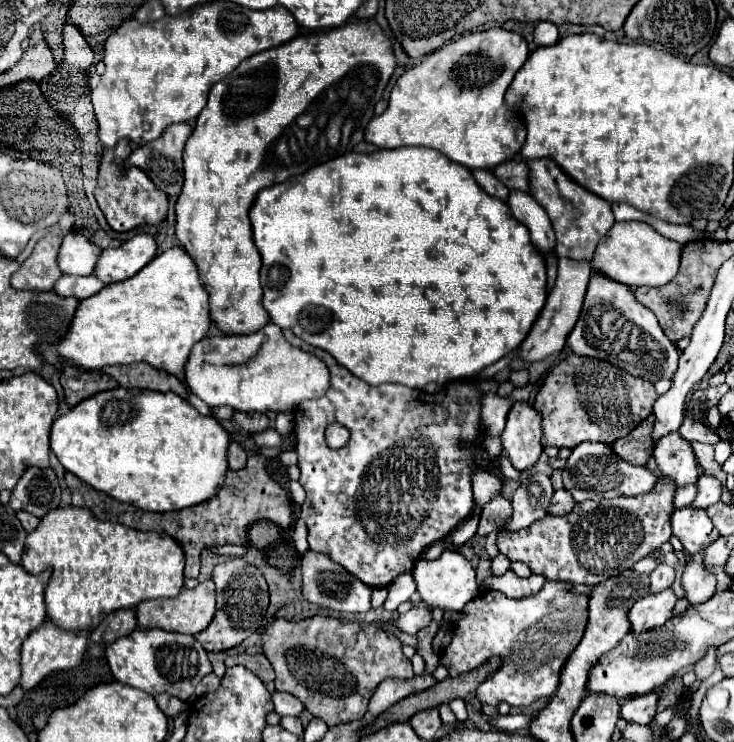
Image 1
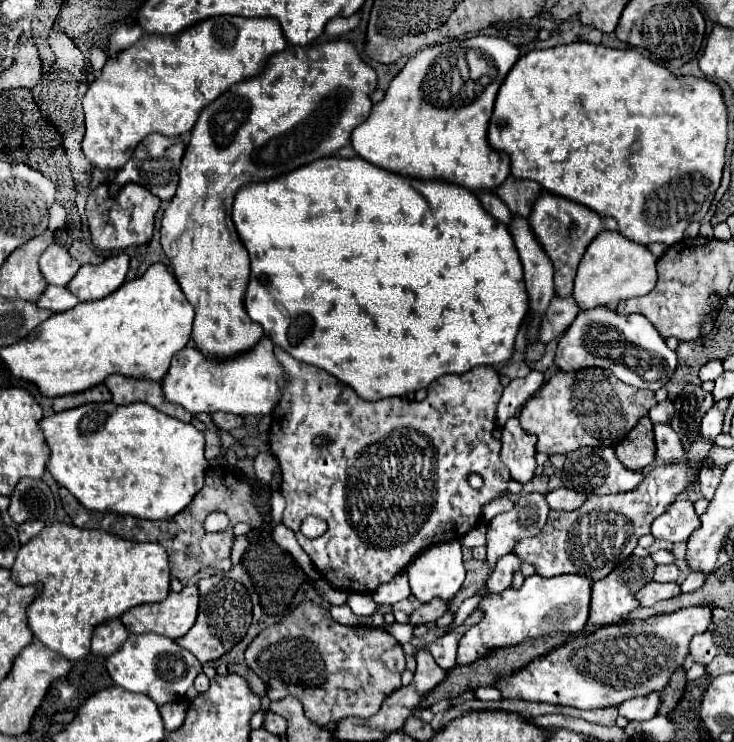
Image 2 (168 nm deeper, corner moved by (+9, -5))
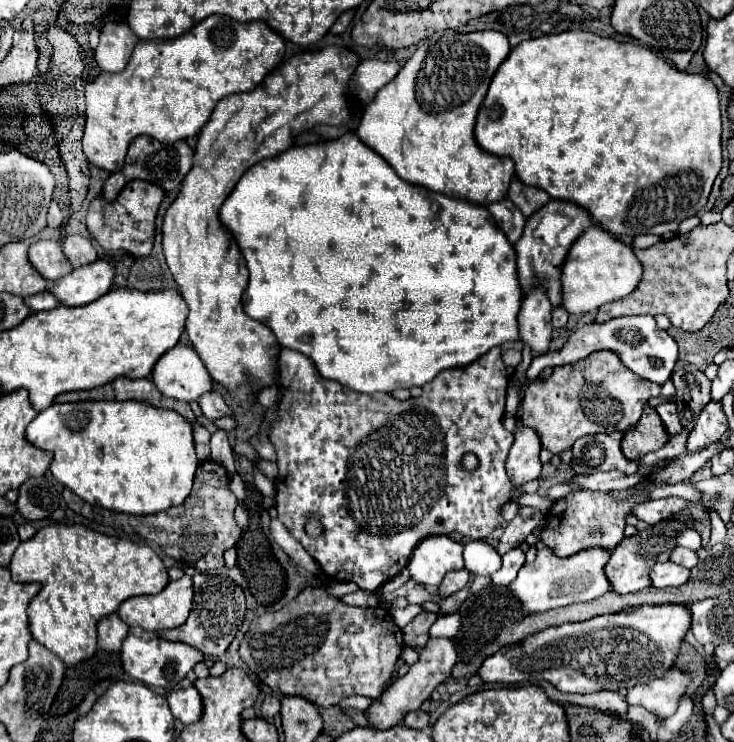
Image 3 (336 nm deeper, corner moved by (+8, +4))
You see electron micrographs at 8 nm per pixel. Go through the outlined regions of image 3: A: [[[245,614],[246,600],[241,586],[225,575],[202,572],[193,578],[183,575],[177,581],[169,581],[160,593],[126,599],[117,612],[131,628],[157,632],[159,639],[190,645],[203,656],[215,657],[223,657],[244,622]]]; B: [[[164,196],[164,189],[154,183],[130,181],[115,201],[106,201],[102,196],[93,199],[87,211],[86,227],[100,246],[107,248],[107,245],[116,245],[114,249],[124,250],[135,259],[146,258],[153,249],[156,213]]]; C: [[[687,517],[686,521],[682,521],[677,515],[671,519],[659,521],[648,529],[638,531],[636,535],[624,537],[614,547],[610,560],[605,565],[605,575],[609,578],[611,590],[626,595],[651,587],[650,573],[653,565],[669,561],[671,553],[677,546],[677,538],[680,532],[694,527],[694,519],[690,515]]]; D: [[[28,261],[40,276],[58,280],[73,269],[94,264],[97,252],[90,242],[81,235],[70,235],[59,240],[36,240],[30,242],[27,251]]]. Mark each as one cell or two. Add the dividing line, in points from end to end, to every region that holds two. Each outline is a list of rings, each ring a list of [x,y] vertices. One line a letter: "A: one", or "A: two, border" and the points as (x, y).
A: two, border (193, 578), (192, 604), (186, 620), (176, 627), (157, 632)
B: one
C: one
D: two, border (62, 241), (63, 254), (73, 268)

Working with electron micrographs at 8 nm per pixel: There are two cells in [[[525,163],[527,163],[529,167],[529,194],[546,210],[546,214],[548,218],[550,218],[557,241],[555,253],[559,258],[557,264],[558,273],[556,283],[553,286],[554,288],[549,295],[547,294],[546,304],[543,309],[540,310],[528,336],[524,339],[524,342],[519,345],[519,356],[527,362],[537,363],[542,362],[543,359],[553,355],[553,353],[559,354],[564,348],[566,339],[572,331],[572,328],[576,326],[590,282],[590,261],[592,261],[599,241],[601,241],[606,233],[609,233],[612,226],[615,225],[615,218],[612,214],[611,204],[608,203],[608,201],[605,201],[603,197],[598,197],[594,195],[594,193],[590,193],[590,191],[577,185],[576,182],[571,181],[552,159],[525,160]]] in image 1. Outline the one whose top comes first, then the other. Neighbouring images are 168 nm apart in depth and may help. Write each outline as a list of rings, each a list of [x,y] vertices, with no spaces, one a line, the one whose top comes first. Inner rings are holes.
[[[552,159],[525,160],[529,167],[529,194],[546,210],[555,231],[558,258],[592,261],[599,241],[615,225],[611,204],[577,185],[559,169]]]
[[[559,258],[558,273],[554,288],[547,294],[547,301],[524,342],[519,345],[519,356],[530,363],[542,362],[553,353],[559,354],[566,344],[566,339],[576,326],[582,310],[585,295],[590,282],[591,270],[589,261],[573,261]]]

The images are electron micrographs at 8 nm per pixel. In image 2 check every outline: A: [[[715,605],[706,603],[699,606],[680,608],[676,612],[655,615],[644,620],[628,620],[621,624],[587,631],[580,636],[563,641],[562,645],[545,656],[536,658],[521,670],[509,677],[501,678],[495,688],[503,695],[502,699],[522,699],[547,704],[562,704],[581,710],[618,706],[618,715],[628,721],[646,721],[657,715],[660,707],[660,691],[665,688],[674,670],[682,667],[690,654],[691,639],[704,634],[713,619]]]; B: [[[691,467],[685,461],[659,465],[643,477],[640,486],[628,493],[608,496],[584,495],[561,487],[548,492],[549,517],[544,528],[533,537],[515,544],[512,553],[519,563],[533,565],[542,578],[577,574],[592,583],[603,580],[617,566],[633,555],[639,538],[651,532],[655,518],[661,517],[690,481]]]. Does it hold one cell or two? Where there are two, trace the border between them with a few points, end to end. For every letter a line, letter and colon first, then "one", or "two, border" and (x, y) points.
A: two, border (659, 693), (657, 691), (650, 691), (644, 695), (631, 697), (623, 701), (618, 707)
B: two, border (588, 495), (575, 509), (570, 511), (550, 511)

